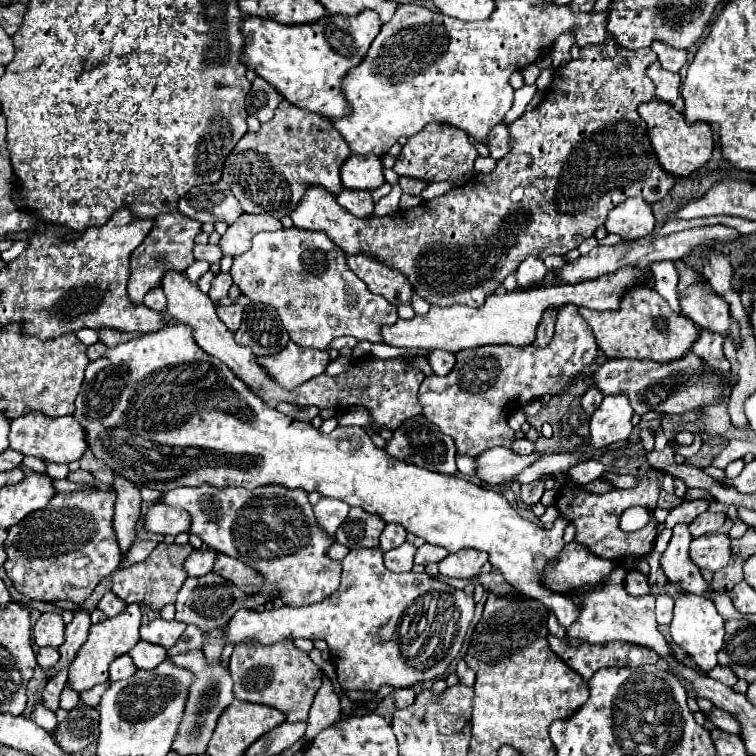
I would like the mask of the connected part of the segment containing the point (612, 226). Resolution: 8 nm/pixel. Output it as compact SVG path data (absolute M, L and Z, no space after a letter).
M633 197L609 213L605 227L609 233L619 235L623 241L635 241L639 237L651 235L655 229L655 217L651 207L641 197Z

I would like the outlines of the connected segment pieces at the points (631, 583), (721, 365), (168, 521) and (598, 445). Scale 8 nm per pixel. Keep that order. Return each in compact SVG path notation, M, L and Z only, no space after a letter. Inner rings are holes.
M629 571L627 579L625 579L625 589L627 593L639 597L639 595L647 595L649 593L649 583L647 583L647 577L637 573L637 571Z
M701 329L701 337L699 337L699 341L693 345L691 351L703 361L703 365L713 367L713 369L719 369L719 371L723 371L725 377L727 377L729 361L727 361L725 355L723 355L723 337L721 337L721 335L709 333L707 329Z
M153 505L145 517L145 527L151 533L163 535L179 535L185 533L191 525L191 517L185 509L171 507L171 505Z
M609 395L603 399L601 407L593 413L589 425L591 435L587 445L593 449L605 449L611 443L627 441L633 425L631 425L633 409L625 395Z

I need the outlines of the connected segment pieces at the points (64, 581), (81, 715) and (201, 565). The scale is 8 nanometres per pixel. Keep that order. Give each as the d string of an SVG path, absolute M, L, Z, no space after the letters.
M83 487L71 493L57 493L43 511L33 511L9 529L5 541L5 571L13 587L37 601L83 603L103 577L121 563L121 549L113 529L115 493L109 489Z
M85 703L71 709L71 715L57 727L55 741L65 753L81 753L99 735L99 711Z
M195 549L195 553L191 553L185 561L185 571L191 573L191 577L207 575L213 571L215 557L217 557L217 551L213 551L213 549L207 549L207 551Z

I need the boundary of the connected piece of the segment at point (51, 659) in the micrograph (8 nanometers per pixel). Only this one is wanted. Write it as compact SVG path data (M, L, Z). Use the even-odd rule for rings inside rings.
M41 647L41 649L39 649L39 665L41 665L41 669L55 667L57 661L59 661L57 649L51 649L51 647Z

